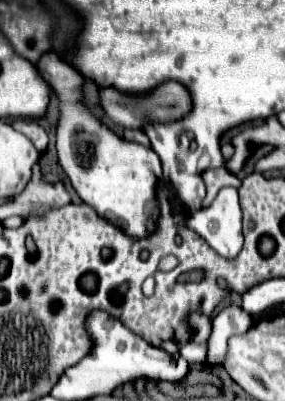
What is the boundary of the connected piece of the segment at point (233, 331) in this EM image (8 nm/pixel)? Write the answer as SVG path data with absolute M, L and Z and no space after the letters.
M235 305L223 309L213 319L213 333L209 339L207 365L209 367L223 365L223 353L225 353L227 339L233 335L245 335L245 331L249 331L249 327L253 327L253 325L255 325L253 317L249 313L245 313L243 309L239 309Z

